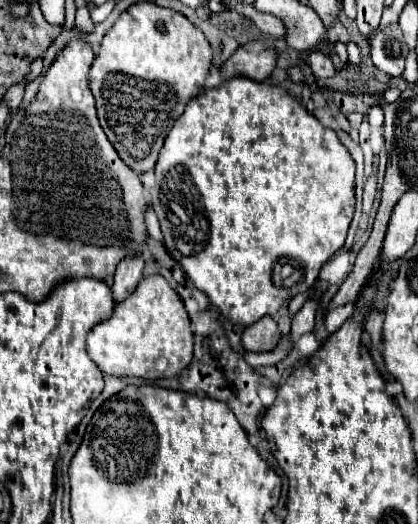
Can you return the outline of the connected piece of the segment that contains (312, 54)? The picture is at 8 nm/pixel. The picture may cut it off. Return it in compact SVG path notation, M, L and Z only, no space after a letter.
M308 51L308 63L316 77L332 77L336 73L332 61L322 51Z

